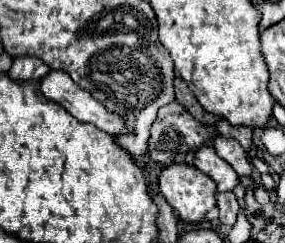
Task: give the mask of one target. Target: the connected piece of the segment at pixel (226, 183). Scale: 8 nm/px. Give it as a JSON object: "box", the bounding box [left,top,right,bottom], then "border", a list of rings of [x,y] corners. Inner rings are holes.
{"box":[193,145,239,191],"border":[[[201,145],[195,153],[193,165],[209,175],[217,183],[217,191],[231,191],[239,183],[239,175],[233,171],[233,167],[223,161],[211,145]]]}

